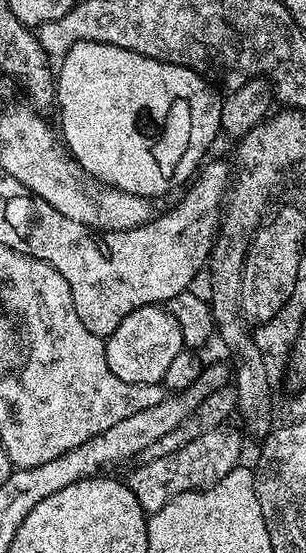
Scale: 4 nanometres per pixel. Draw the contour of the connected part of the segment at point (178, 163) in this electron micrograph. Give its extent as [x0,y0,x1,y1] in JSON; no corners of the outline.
[55,41,222,197]

